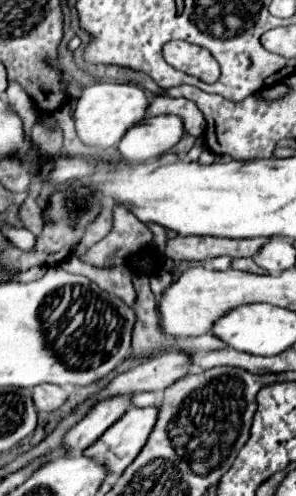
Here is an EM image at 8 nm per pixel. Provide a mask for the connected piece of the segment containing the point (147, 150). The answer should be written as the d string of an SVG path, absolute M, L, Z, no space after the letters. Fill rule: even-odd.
M175 114L149 116L133 126L119 142L119 152L129 162L147 162L169 152L183 136L183 120Z

